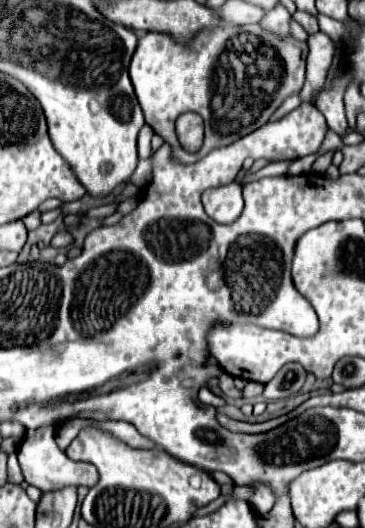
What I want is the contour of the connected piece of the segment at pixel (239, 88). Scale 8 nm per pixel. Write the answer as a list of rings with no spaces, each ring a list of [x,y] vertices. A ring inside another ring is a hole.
[[[226,26],[200,32],[190,44],[176,44],[170,36],[158,32],[146,32],[138,40],[138,48],[130,64],[136,98],[142,106],[146,124],[154,130],[154,134],[162,136],[164,142],[170,144],[172,158],[180,164],[192,164],[214,148],[232,144],[234,140],[240,140],[264,126],[284,98],[298,92],[304,84],[308,44],[294,40],[292,36],[286,40],[274,38],[268,44],[274,58],[266,60],[260,50],[260,60],[254,60],[254,70],[250,70],[252,80],[246,78],[246,70],[238,70],[242,80],[238,80],[238,84],[226,84],[226,72],[234,72],[234,66],[226,56],[228,40],[238,34],[240,28]],[[184,112],[196,112],[204,118],[204,146],[198,154],[182,150],[174,134],[174,122]]]

